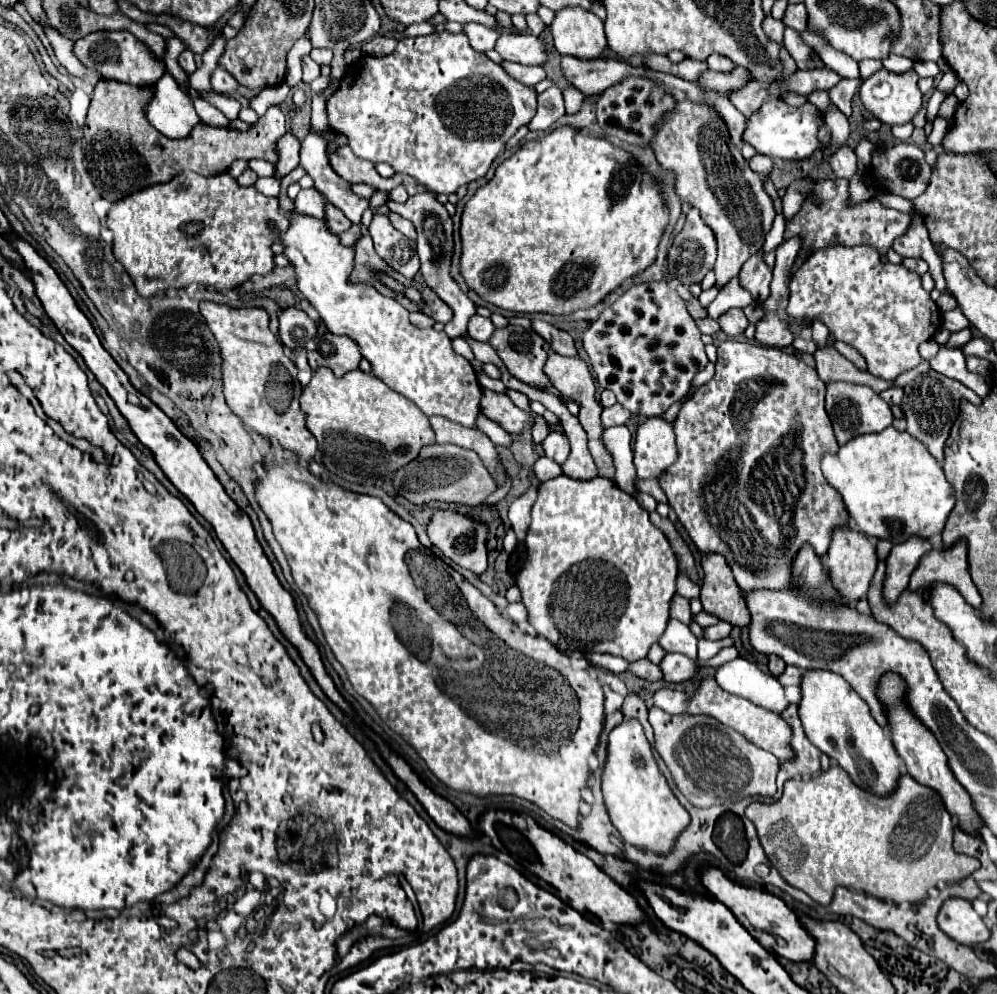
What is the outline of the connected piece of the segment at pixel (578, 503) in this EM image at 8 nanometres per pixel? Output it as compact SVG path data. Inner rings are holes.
M568 476L552 478L548 482L542 482L538 486L538 500L532 506L532 524L528 528L528 536L524 540L526 544L526 564L522 572L516 578L516 584L522 592L522 602L528 608L530 614L530 624L536 628L538 636L544 636L550 640L554 646L562 650L580 650L580 652L608 652L614 656L620 656L628 662L646 658L646 652L650 650L652 644L660 640L660 636L666 630L668 624L668 608L670 600L676 594L676 578L678 578L678 566L676 566L676 556L666 540L666 536L650 522L648 512L638 506L638 502L626 494L624 490L618 490L618 486L612 480L606 478L592 478L592 480L574 480Z

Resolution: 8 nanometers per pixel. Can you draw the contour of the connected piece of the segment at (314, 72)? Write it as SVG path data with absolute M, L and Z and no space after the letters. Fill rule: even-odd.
M302 56L302 68L304 68L304 78L302 78L304 84L310 84L320 76L320 66L310 56Z

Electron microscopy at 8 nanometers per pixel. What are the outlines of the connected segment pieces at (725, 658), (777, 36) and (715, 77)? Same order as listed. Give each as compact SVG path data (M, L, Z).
M728 646L728 648L722 648L712 660L708 660L708 662L698 660L698 664L700 664L700 666L722 666L724 662L730 662L730 660L734 660L736 656L738 656L738 650L736 650L734 646Z
M768 16L768 18L764 18L764 22L762 22L762 30L766 32L766 36L770 38L770 40L774 40L774 42L782 42L782 32L784 32L784 24L780 22L780 20L774 20L772 16Z
M734 68L732 72L712 72L706 70L700 78L698 78L698 86L704 92L718 92L722 96L730 96L730 92L746 86L746 82L754 80L750 76L750 72L746 72L746 68Z

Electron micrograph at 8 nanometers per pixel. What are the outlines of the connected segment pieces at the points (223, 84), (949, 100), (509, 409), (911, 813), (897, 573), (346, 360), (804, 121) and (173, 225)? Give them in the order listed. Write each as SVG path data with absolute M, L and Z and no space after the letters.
M216 68L216 70L212 72L210 84L212 84L212 88L214 88L216 92L220 92L220 94L228 94L228 92L232 92L232 90L238 86L238 82L236 82L226 70L220 70L220 68Z
M954 94L946 96L944 102L942 102L942 106L940 106L940 110L938 110L938 118L952 118L954 112L956 112L956 108L958 108L958 104L960 102L958 102L958 98Z
M482 388L480 410L490 420L498 422L512 436L516 436L524 428L532 426L532 418L524 410L518 410L506 394L498 394L498 392L492 392L488 388Z
M830 766L814 780L786 780L780 800L772 804L752 802L746 816L754 822L770 864L788 884L804 890L822 906L830 904L836 886L862 888L866 894L894 904L914 904L924 900L926 890L944 882L958 882L980 868L978 858L954 850L954 822L938 792L914 782L908 774L898 778L894 792L876 796L858 788L840 766Z
M910 536L910 540L892 548L890 556L886 558L888 570L884 580L884 596L886 602L896 602L898 594L908 588L908 580L912 572L918 568L920 558L924 552L930 552L930 540L922 540L920 536Z
M326 332L314 340L314 350L308 350L308 362L312 370L328 366L336 376L344 376L350 370L356 370L362 354L354 340L346 336L336 336Z
M768 98L762 108L750 116L744 142L752 144L758 154L766 154L770 158L782 158L782 160L806 160L816 150L822 150L822 142L818 140L818 132L824 126L824 118L818 112L818 108L804 104L800 108L788 106L780 98Z
M190 170L186 172L180 172L178 176L174 176L170 182L166 184L156 184L156 186L150 186L150 188L144 188L142 192L136 192L134 196L126 196L118 202L112 204L110 212L108 212L108 218L106 218L106 226L112 230L114 234L114 256L116 260L126 268L126 272L130 274L136 290L140 296L154 296L158 292L166 292L168 288L182 288L182 286L188 286L192 282L200 284L200 286L214 286L216 290L230 290L230 288L236 288L240 286L242 282L246 282L250 276L254 274L268 274L274 266L274 254L270 250L272 242L274 242L274 234L270 232L268 228L268 220L274 220L278 228L286 228L288 220L284 214L280 214L280 208L278 208L278 198L268 198L264 194L260 194L256 188L242 188L238 186L238 182L228 174L228 172L222 172L222 174L216 174L216 176L210 176L210 178L204 178L200 174L194 174Z

